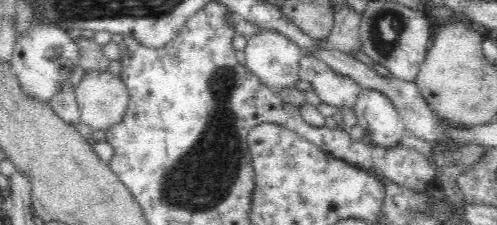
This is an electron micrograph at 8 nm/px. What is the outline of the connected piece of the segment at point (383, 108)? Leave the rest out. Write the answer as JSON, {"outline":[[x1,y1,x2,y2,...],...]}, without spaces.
{"outline":[[363,88,353,110,356,123,371,135,373,145,399,145,399,139,407,129,385,94,379,90]]}

